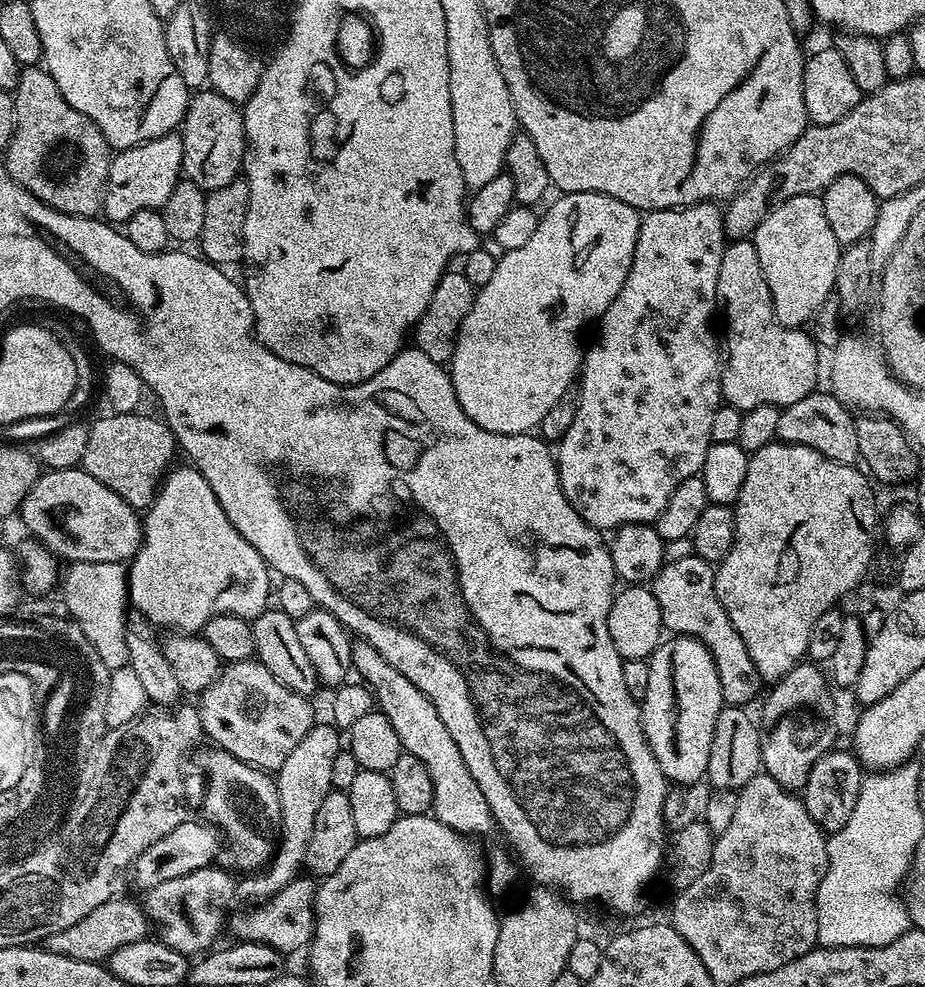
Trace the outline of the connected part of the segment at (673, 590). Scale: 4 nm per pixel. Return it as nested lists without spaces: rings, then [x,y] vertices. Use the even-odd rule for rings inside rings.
[[[687,554],[677,560],[669,559],[650,581],[654,598],[658,598],[658,610],[662,610],[662,622],[669,633],[678,636],[695,636],[710,650],[718,670],[718,682],[722,682],[725,705],[748,706],[760,692],[762,681],[742,634],[734,630],[734,622],[722,610],[716,593],[716,570],[709,561],[701,556]]]

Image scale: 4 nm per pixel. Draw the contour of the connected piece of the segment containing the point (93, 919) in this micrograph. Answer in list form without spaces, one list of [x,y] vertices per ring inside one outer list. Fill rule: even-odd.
[[[113,898],[102,902],[102,906],[90,910],[86,918],[81,918],[74,926],[66,926],[66,930],[58,930],[58,934],[50,934],[43,947],[49,952],[60,954],[62,958],[78,958],[78,962],[107,961],[108,956],[118,950],[118,946],[130,946],[130,942],[149,939],[150,921],[148,913],[139,903],[125,898]]]

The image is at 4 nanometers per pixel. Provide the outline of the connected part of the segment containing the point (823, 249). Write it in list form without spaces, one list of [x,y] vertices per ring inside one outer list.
[[[795,196],[779,204],[754,233],[758,262],[772,295],[776,320],[787,328],[804,328],[812,315],[833,295],[842,245],[826,222],[823,199]]]

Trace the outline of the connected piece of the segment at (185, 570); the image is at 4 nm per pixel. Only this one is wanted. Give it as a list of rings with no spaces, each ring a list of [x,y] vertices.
[[[179,466],[173,467],[168,475],[164,477],[156,493],[156,497],[152,500],[152,504],[143,513],[142,523],[144,525],[144,540],[140,543],[140,548],[127,565],[128,599],[131,607],[135,609],[135,611],[137,608],[150,623],[157,624],[160,628],[168,628],[164,630],[175,630],[180,634],[200,634],[203,633],[204,627],[206,627],[215,616],[234,614],[238,618],[251,622],[255,620],[256,617],[261,616],[263,612],[270,607],[268,595],[270,595],[270,597],[273,595],[274,580],[270,575],[268,563],[262,558],[262,554],[258,554],[258,550],[254,550],[254,546],[250,546],[250,542],[246,542],[246,538],[242,538],[242,534],[238,534],[238,530],[234,530],[230,518],[226,518],[226,510],[222,510],[222,506],[214,494],[214,490],[210,490],[206,478],[197,468],[191,466],[185,466],[185,468],[179,468]]]

